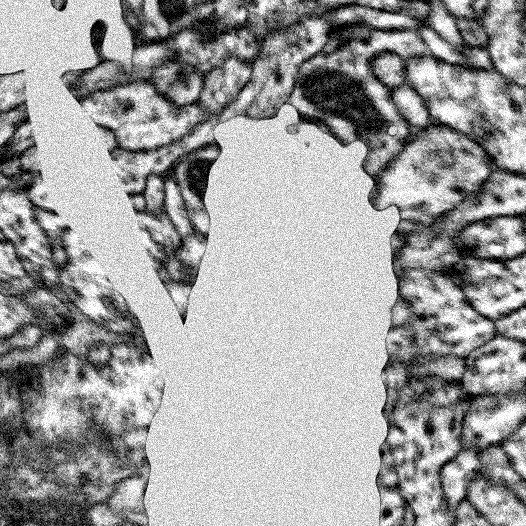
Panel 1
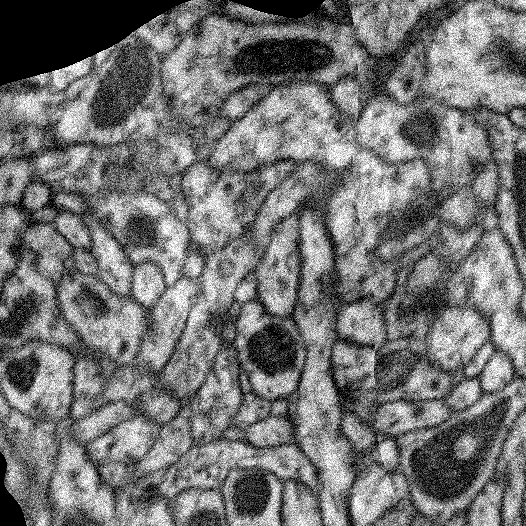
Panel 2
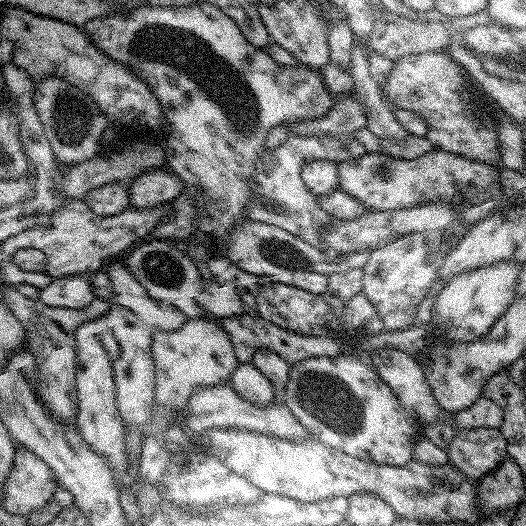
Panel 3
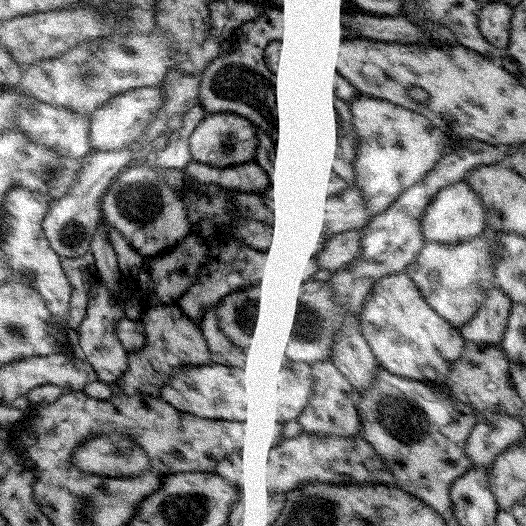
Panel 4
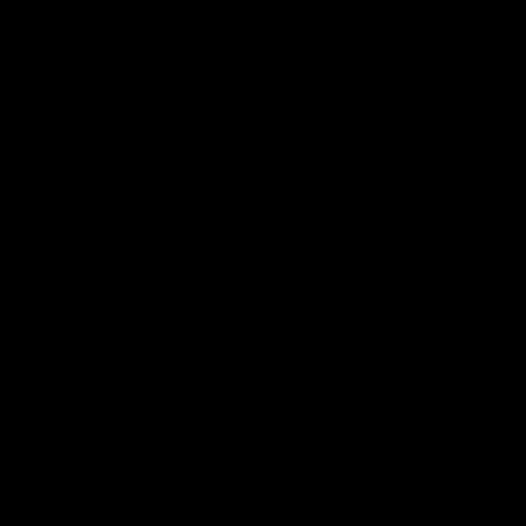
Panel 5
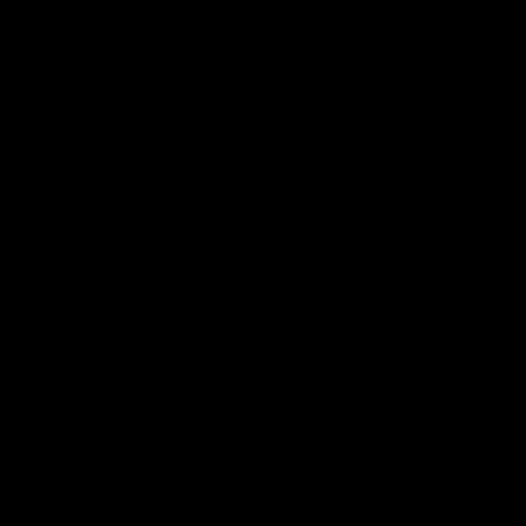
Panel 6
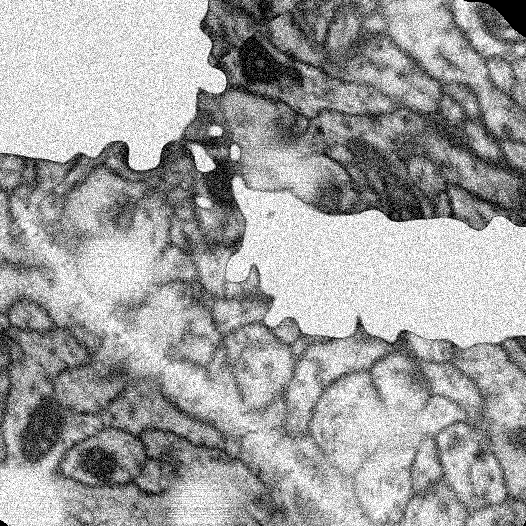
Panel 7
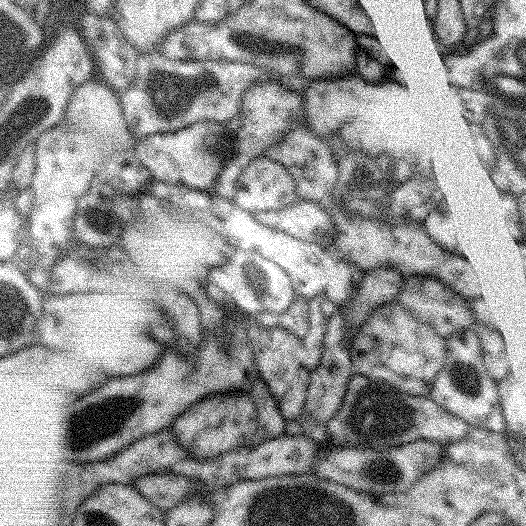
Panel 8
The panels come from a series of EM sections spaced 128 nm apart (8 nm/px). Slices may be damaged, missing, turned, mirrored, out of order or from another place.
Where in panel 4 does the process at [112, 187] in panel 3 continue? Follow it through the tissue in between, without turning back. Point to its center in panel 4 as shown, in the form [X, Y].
[66, 133]

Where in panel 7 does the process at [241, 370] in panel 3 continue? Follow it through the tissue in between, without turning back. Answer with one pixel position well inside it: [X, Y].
[173, 323]

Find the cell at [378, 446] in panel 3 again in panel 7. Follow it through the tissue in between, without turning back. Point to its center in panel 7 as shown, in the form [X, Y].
[264, 366]

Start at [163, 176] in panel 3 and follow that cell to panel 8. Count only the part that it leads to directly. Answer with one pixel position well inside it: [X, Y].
[184, 158]

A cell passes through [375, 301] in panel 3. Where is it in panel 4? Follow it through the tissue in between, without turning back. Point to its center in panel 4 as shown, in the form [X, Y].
[398, 144]

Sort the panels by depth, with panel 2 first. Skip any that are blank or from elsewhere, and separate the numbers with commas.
2, 8, 7, 4, 1, 3

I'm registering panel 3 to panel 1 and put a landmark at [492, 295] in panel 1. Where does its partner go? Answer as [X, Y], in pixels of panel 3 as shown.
[452, 380]

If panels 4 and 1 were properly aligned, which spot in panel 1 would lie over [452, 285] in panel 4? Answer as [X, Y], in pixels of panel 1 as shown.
[490, 289]

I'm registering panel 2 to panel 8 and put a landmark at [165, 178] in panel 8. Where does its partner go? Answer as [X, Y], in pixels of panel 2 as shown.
[335, 231]

